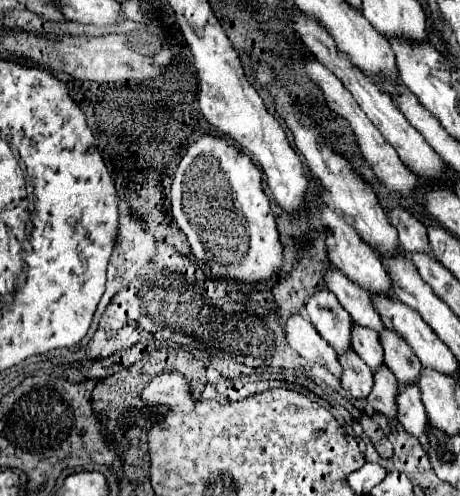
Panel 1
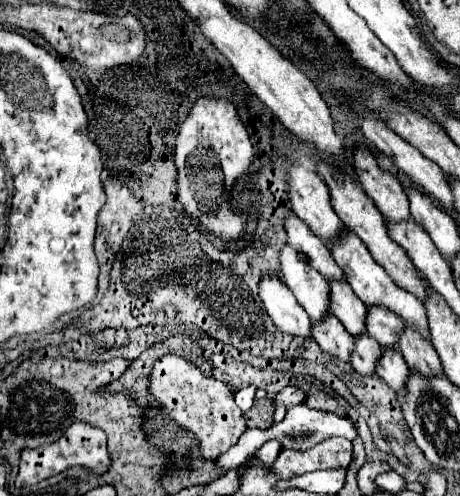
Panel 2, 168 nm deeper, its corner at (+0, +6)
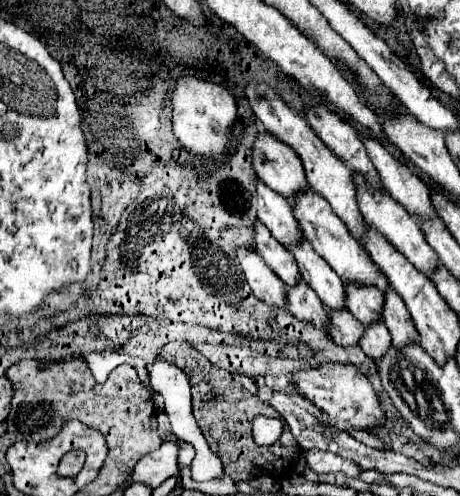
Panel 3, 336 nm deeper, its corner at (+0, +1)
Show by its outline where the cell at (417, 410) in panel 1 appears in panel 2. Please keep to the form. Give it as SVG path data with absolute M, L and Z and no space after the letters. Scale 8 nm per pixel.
M384 347L382 355L376 363L376 373L398 393L404 393L404 381L408 377L408 365L404 365L404 357L400 357L398 349Z

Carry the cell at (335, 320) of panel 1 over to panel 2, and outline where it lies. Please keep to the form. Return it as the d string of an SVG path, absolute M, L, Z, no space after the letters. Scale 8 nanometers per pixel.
M290 245L280 249L280 273L312 323L318 323L330 313L326 279L316 269L312 269L308 261L304 261L302 253L296 253L296 249Z

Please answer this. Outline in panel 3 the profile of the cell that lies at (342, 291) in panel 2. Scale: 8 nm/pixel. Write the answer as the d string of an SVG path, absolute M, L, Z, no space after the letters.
M304 242L302 246L286 246L302 272L306 284L318 294L322 304L328 310L344 310L344 282L340 276L312 250L312 244Z

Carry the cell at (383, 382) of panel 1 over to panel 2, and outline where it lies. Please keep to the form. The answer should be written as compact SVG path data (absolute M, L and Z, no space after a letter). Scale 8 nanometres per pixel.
M362 333L358 337L354 337L354 351L350 355L350 363L352 367L360 373L360 375L372 375L376 369L376 361L382 353L380 345L376 345L376 339L372 339L368 333Z

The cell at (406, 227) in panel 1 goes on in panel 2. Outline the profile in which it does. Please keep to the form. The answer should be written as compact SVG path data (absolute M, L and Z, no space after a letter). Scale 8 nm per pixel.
M356 145L352 155L352 165L358 173L362 189L374 199L376 207L388 221L406 221L410 219L408 197L394 175L382 171L374 159L374 155L364 147Z

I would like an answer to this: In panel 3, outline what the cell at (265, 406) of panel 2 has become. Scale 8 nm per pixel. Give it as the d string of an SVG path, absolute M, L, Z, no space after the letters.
M188 342L184 346L184 350L186 352L182 352L182 346L168 344L160 350L160 358L176 364L190 378L192 414L194 414L198 428L202 430L210 450L222 460L224 472L232 480L250 480L250 478L258 478L262 474L280 476L280 474L292 472L292 456L296 454L296 440L290 434L286 422L284 422L282 436L272 446L258 446L250 436L252 434L252 420L256 416L280 418L276 414L276 410L272 410L272 406L260 402L256 394L250 394L230 372L218 370L216 366L212 366Z

